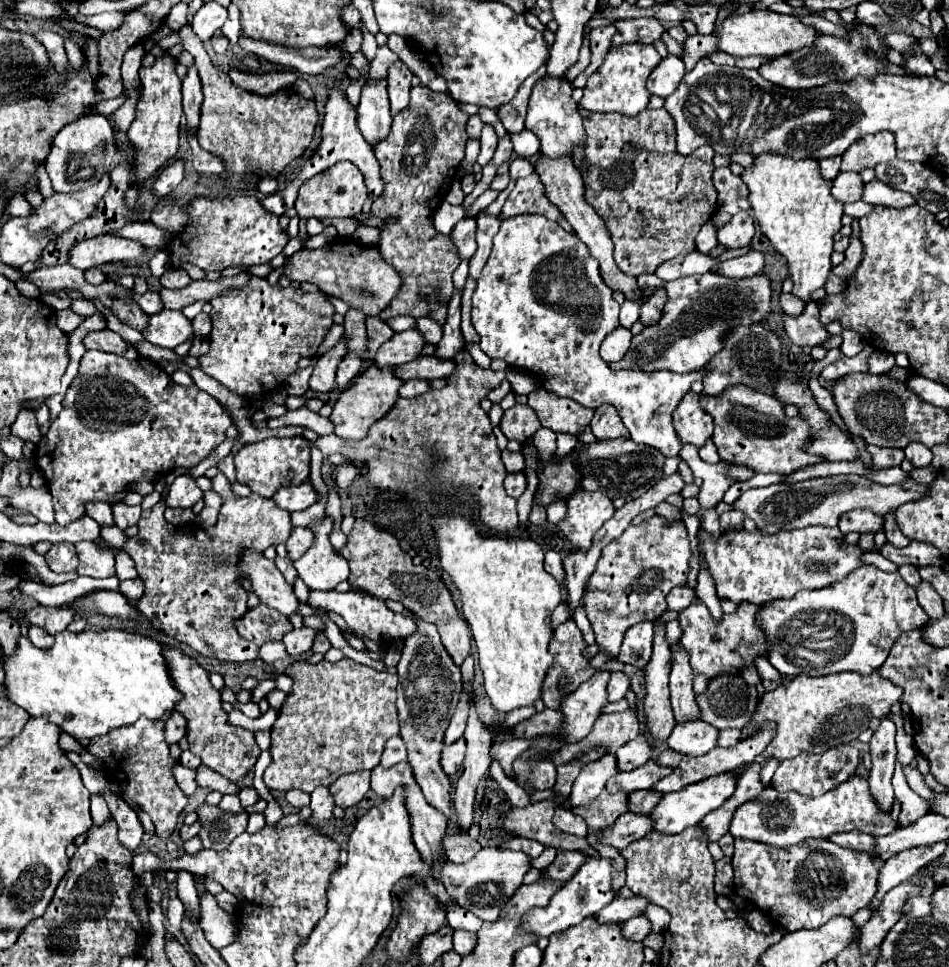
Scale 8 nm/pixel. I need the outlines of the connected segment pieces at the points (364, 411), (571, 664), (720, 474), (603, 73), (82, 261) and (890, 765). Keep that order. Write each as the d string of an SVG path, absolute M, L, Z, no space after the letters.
M374 364L364 370L350 386L348 390L342 390L334 408L332 408L332 414L330 414L330 422L334 424L334 434L340 436L340 438L346 438L346 440L362 440L366 438L370 426L380 420L392 406L394 402L398 400L398 388L402 386L404 382L400 378L394 376L392 368L376 368Z
M566 620L562 626L558 626L558 630L554 632L552 636L552 642L550 642L550 650L552 654L556 654L556 662L552 664L552 670L548 670L546 678L544 678L544 686L542 686L542 702L546 704L546 708L560 708L560 700L574 692L582 682L586 682L594 670L588 666L588 658L584 658L582 650L586 648L584 640L582 640L582 634L580 630L576 628L574 620Z
M684 444L682 446L682 452L680 452L680 458L686 460L686 464L690 466L690 470L694 472L696 478L702 478L704 484L700 488L700 494L698 494L698 502L700 502L700 510L708 510L708 508L714 508L724 492L738 480L730 478L728 476L728 466L726 464L706 464L700 456L698 456L698 448L696 446L688 446Z
M620 44L612 46L606 54L604 64L588 78L584 86L584 98L580 100L580 108L584 110L602 110L602 112L622 112L626 116L636 116L648 106L650 94L646 90L646 80L650 72L660 62L660 54L652 44Z
M102 234L102 236L88 238L88 240L82 240L76 246L72 246L68 252L68 264L76 266L80 270L88 270L88 268L110 264L110 262L136 258L142 252L144 252L144 248L138 242Z
M884 718L878 730L874 732L870 740L870 758L872 758L872 770L870 770L870 790L872 798L884 806L884 810L892 810L894 806L894 790L892 790L892 774L894 774L894 762L896 762L896 726L892 720Z

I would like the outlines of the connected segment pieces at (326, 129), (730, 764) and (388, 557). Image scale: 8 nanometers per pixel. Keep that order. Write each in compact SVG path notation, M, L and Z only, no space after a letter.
M328 88L328 100L326 100L324 120L322 120L322 142L320 142L320 146L316 148L316 152L312 154L312 158L302 166L300 174L296 176L296 180L294 180L292 184L288 184L288 188L286 188L288 194L286 194L286 196L288 196L288 198L294 198L292 188L294 188L294 192L296 192L298 186L300 186L304 180L308 180L308 178L324 172L326 168L334 166L338 160L350 160L352 164L356 164L356 166L360 168L360 172L362 172L364 178L366 178L368 196L370 196L372 200L382 194L384 182L382 182L382 178L380 178L380 166L378 166L378 162L376 162L374 148L368 146L368 142L364 142L364 136L360 136L360 130L358 130L358 126L356 126L356 108L348 102L346 94L344 94L342 90L338 90L338 88Z
M766 724L758 734L754 734L752 738L746 738L746 740L740 740L736 746L730 746L730 748L714 748L712 752L704 754L704 756L698 756L698 758L686 758L678 752L672 752L668 748L664 748L654 760L658 766L668 766L672 768L672 774L666 776L664 780L660 780L656 786L652 786L654 792L660 792L660 794L668 794L668 792L676 792L676 790L682 790L684 786L688 784L696 784L700 780L706 780L710 776L716 776L716 774L724 774L728 770L734 770L742 764L750 764L758 754L762 754L766 750L766 746L770 744L770 740L774 738L774 726L772 724Z
M356 518L352 532L348 534L348 542L338 554L344 556L350 564L348 582L352 588L376 596L380 600L400 602L408 612L416 614L418 618L424 618L426 622L436 624L442 644L448 650L448 656L456 662L456 666L462 666L462 662L470 654L470 626L456 612L452 596L448 588L438 580L436 572L424 566L414 566L412 558L398 546L398 540L392 534L376 528L372 522L366 522L362 518Z

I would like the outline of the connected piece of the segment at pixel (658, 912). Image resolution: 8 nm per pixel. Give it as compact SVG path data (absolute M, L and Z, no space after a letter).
M648 904L644 916L652 922L654 932L664 932L668 928L668 924L670 924L670 914L664 908L656 906L656 904Z

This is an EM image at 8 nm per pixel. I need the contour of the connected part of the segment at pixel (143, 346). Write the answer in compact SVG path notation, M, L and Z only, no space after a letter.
M148 341L135 342L131 345L136 348L141 357L152 362L159 362L159 359L168 360L168 362L182 362L182 358L174 354L174 350L154 346Z

